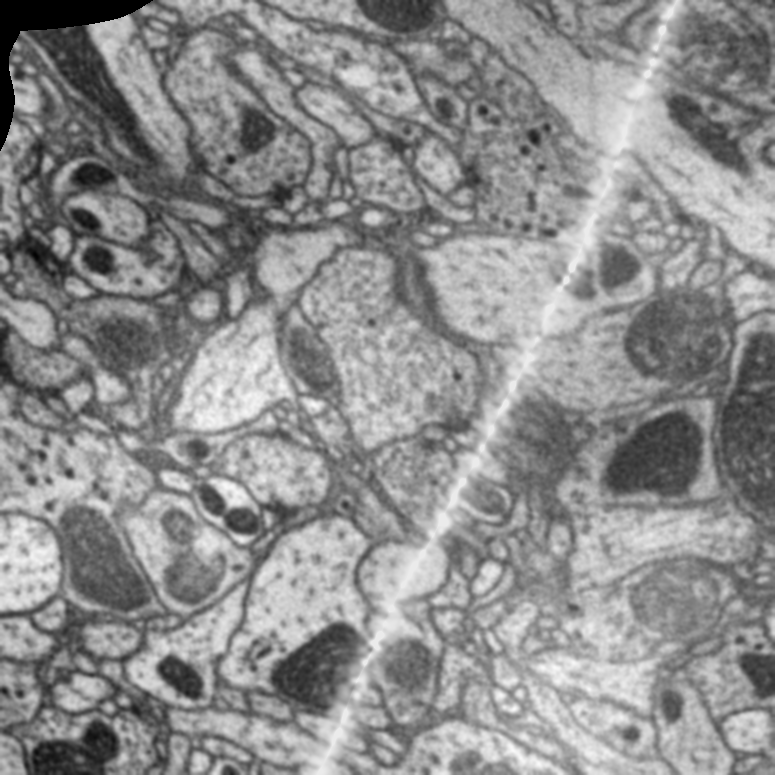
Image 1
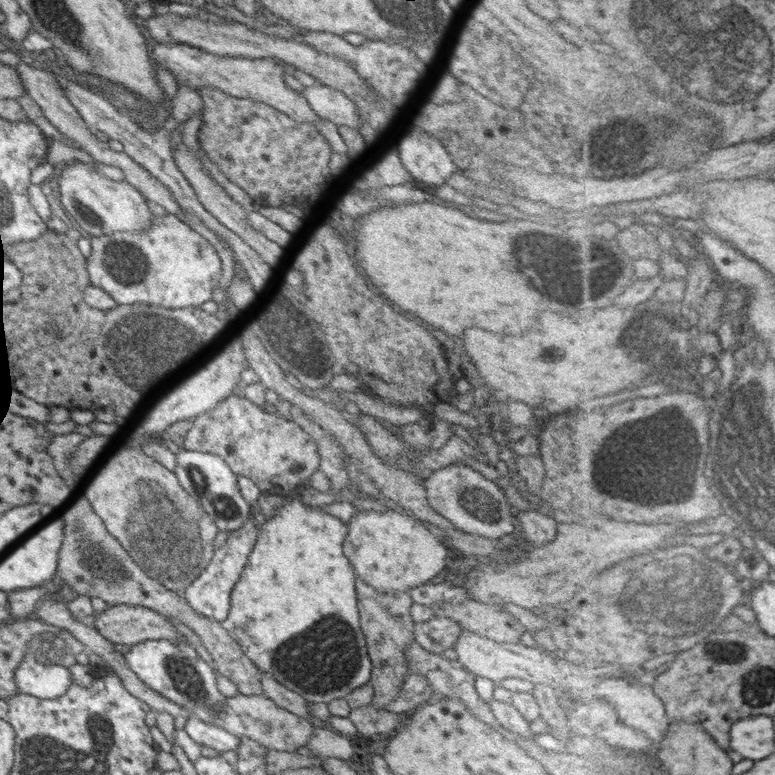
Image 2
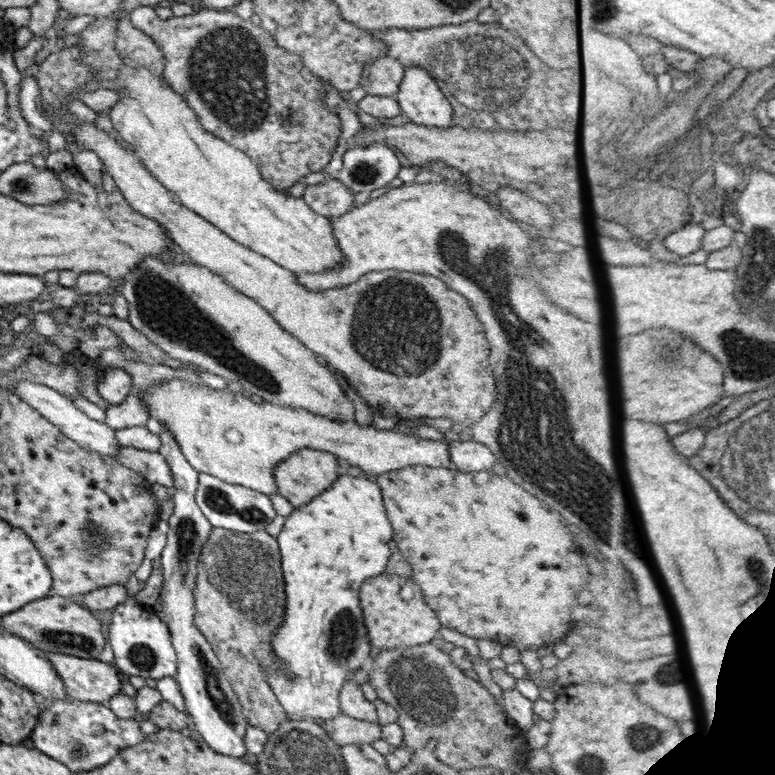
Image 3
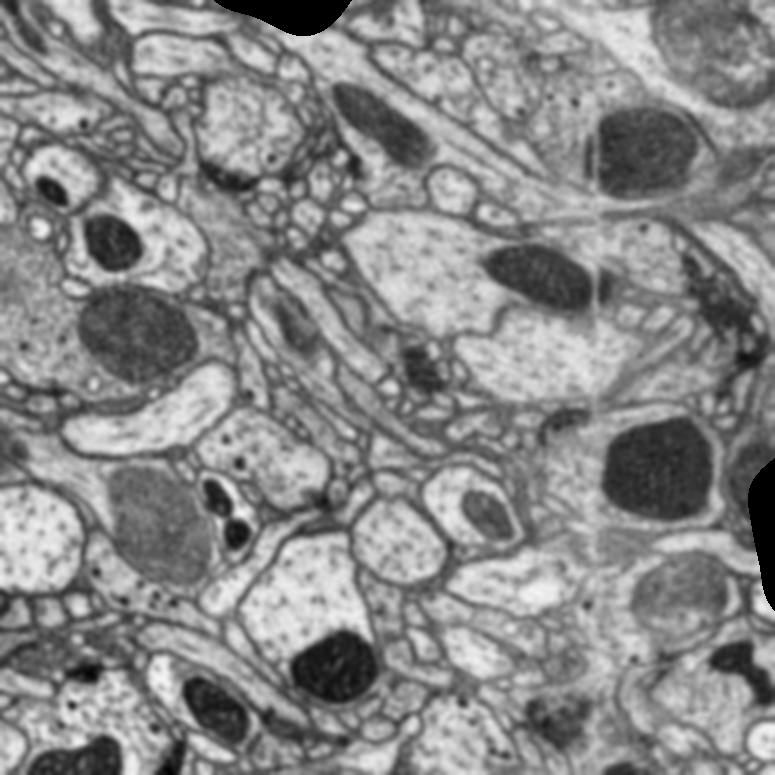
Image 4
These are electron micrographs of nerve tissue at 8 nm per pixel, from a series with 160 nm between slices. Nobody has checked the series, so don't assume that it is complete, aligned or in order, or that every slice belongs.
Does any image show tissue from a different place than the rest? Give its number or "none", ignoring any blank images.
none

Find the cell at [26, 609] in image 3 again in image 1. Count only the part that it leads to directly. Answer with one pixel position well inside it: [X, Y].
[113, 640]

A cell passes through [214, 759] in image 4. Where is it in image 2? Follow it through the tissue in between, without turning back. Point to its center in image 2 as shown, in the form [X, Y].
[201, 733]

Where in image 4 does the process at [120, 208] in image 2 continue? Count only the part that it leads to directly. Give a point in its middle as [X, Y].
[63, 178]

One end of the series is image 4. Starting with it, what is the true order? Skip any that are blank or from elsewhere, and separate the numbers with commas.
4, 2, 1, 3

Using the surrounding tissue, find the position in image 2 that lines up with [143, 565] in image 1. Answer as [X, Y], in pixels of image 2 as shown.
[132, 546]

